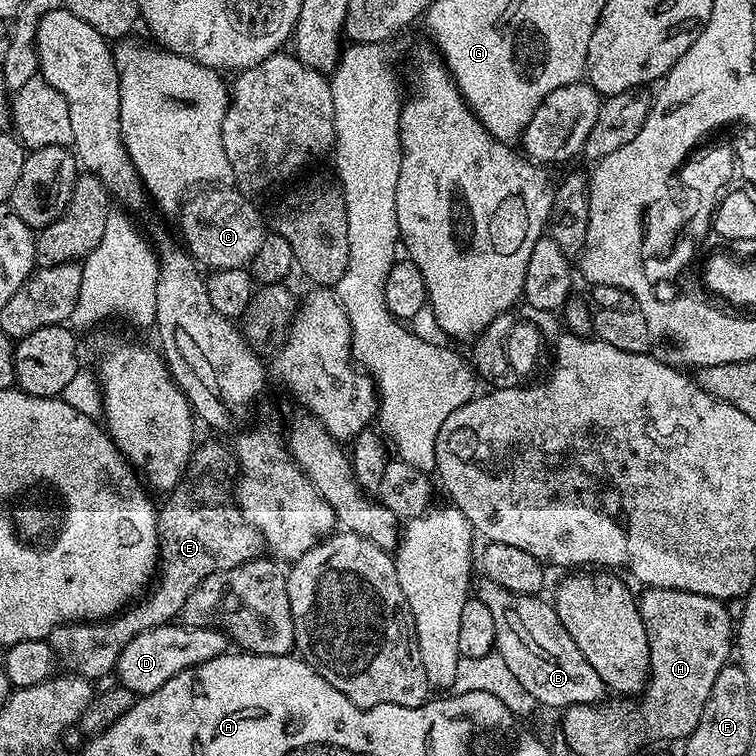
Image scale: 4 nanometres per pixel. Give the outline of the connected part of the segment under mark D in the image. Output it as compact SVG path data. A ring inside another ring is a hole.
M183 622L163 624L154 630L146 630L146 634L138 634L122 650L114 669L114 676L119 687L130 690L137 697L149 696L158 690L174 674L182 674L187 668L198 666L202 662L210 662L210 658L218 658L229 651L230 641L224 633L213 628L195 628Z

